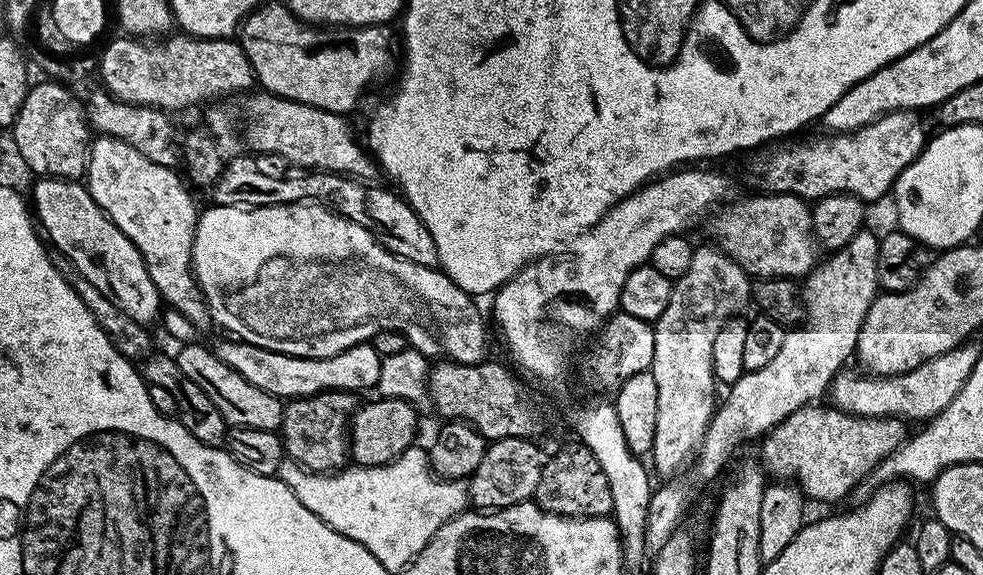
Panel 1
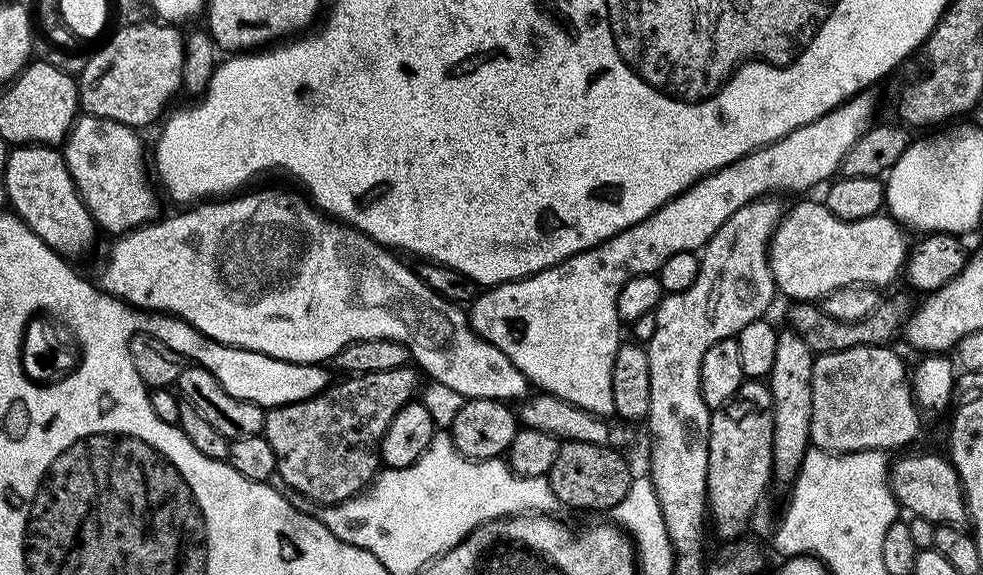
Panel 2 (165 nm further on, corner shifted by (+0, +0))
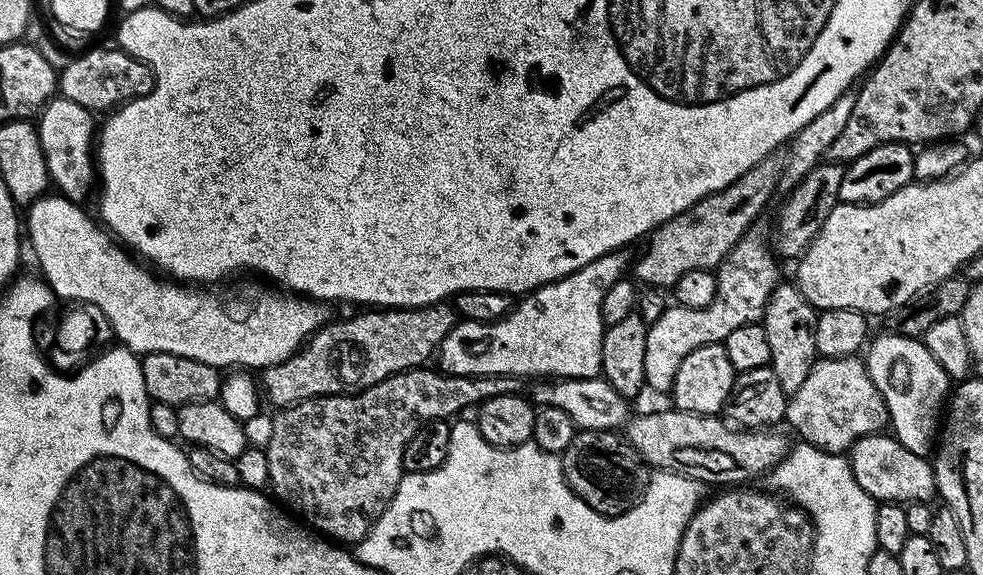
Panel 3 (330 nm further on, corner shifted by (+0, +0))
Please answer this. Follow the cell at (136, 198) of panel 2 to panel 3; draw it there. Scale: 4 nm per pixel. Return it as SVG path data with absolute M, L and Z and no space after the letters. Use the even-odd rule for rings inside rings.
M57 95L48 101L39 113L40 132L38 142L42 146L42 154L46 158L48 179L54 185L55 191L68 200L83 201L88 192L88 183L93 183L97 171L94 159L94 133L97 131L97 121L92 121L93 113L83 108L77 102Z

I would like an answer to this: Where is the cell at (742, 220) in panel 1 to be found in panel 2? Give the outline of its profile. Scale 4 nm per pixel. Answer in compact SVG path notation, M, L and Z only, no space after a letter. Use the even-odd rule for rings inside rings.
M819 199L804 200L801 204L796 204L793 208L789 207L785 211L781 221L777 224L776 229L772 231L772 239L768 241L768 261L770 262L770 270L772 277L776 283L779 295L789 296L787 299L792 302L820 302L824 297L829 296L834 290L839 288L850 288L853 286L867 286L877 290L883 290L887 284L892 284L897 279L901 279L904 270L904 261L908 259L910 251L910 240L907 240L905 229L897 224L888 214L877 214L870 218L862 218L861 220L843 220L834 214L830 214L830 210Z

